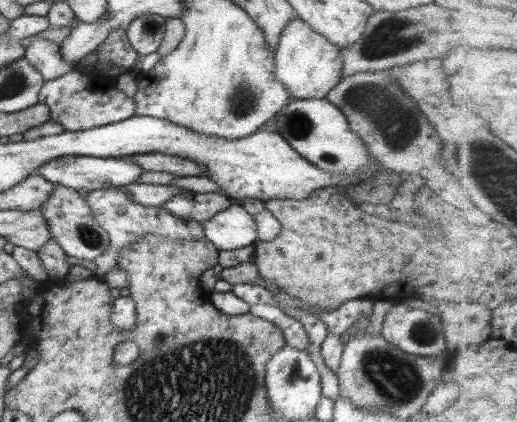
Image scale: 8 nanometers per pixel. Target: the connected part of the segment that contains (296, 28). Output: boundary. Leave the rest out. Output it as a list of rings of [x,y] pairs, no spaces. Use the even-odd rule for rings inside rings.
[[[289,20],[278,35],[273,52],[275,80],[283,84],[287,93],[296,99],[324,99],[326,93],[342,78],[339,49],[321,34],[315,33],[303,20]]]

